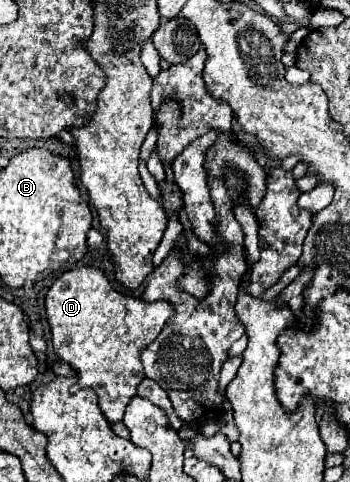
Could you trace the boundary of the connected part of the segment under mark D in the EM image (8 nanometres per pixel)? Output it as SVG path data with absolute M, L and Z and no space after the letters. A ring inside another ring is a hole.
M75 267L55 279L47 291L45 309L55 353L71 365L81 387L95 389L107 423L121 423L125 407L137 395L139 381L145 379L139 353L153 343L163 325L173 317L171 303L145 303L143 299L123 295L113 289L103 269Z

